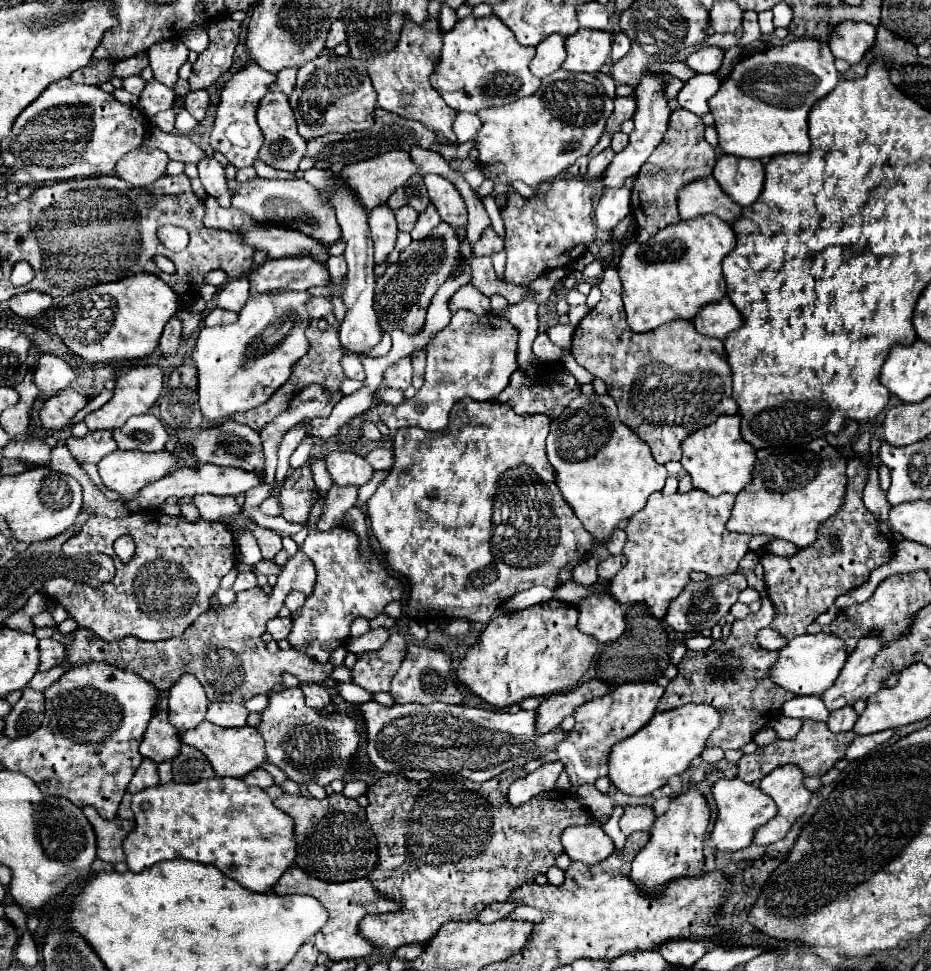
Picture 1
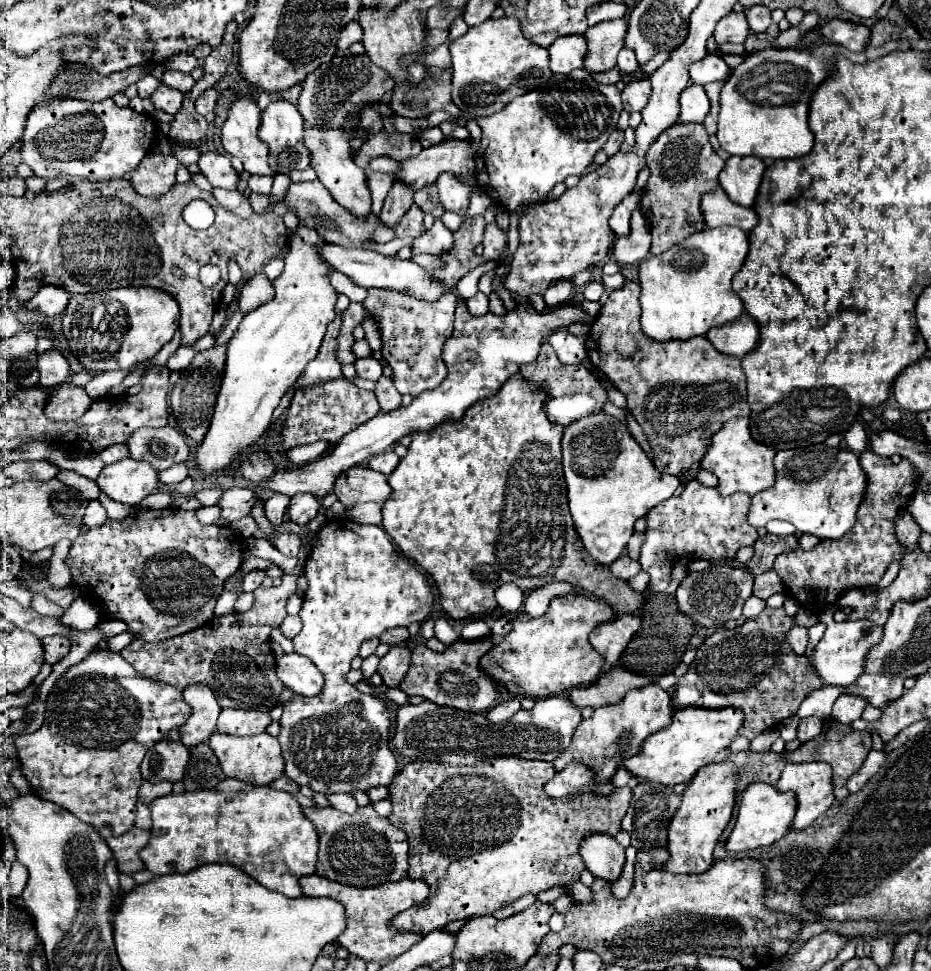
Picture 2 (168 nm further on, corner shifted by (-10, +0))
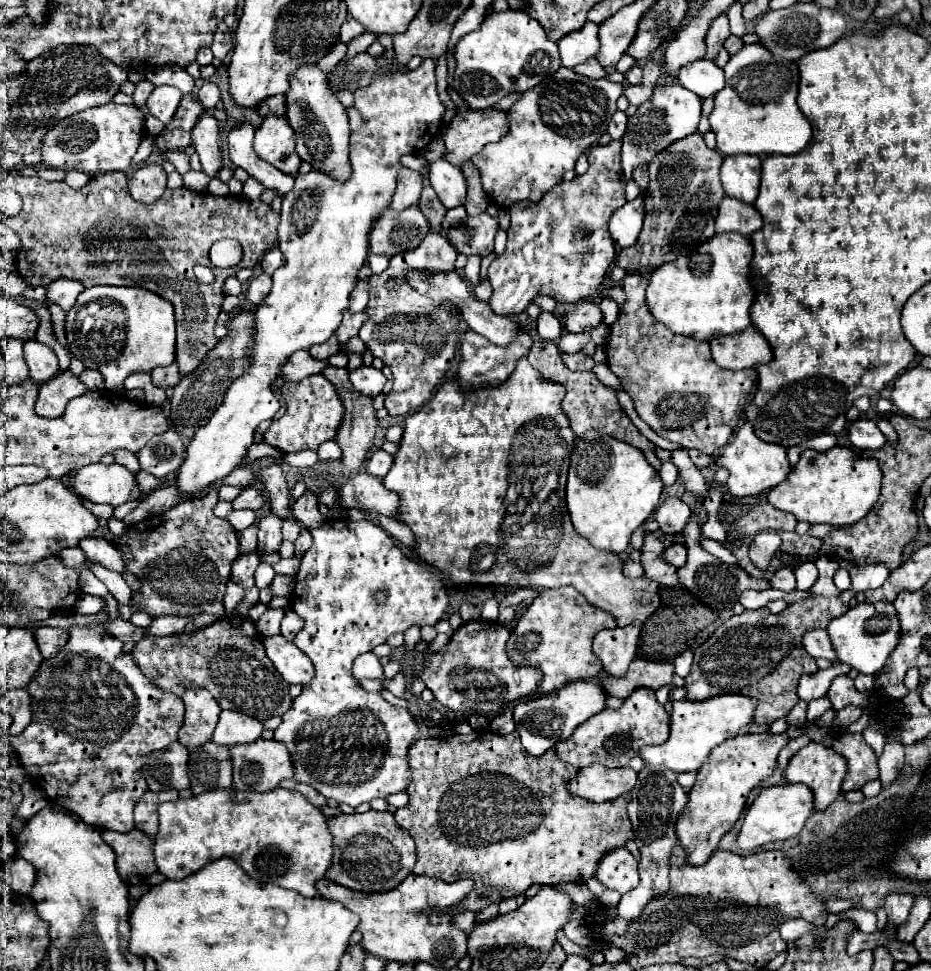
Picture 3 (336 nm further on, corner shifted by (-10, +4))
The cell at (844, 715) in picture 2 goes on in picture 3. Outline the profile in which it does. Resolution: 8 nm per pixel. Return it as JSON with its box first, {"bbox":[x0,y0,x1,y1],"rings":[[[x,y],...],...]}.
{"bbox":[827,674,869,710],"rings":[[[845,674],[837,676],[833,680],[827,696],[833,702],[835,710],[841,710],[841,708],[845,708],[849,704],[853,704],[853,706],[867,706],[869,704],[867,698],[861,692],[857,692],[857,688],[853,686],[853,678],[849,678]]]}

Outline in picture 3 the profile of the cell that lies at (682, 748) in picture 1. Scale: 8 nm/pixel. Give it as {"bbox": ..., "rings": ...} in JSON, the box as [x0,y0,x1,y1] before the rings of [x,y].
{"bbox":[641,694,755,772],"rings":[[[721,694],[707,700],[675,700],[671,712],[671,734],[669,740],[661,746],[641,748],[641,758],[647,764],[661,764],[673,772],[695,772],[703,766],[709,752],[727,740],[729,736],[737,736],[751,720],[755,712],[755,700],[739,694]]]}

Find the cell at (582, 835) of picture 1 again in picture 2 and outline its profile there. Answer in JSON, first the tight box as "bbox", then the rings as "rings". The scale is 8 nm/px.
{"bbox":[579,834,625,880],"rings":[[[607,834],[585,836],[579,844],[579,856],[583,858],[587,870],[603,880],[617,880],[625,864],[625,848]]]}

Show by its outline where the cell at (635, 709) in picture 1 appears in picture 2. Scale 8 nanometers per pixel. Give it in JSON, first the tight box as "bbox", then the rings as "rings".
{"bbox":[561,684,673,782],"rings":[[[657,684],[643,686],[639,690],[631,690],[625,694],[625,698],[619,704],[607,704],[593,712],[589,720],[583,720],[579,728],[575,730],[575,736],[567,748],[567,752],[561,756],[565,762],[577,760],[587,764],[593,772],[597,782],[607,782],[623,764],[625,758],[631,758],[639,752],[643,740],[651,736],[653,732],[665,728],[671,724],[673,706],[671,696]]]}

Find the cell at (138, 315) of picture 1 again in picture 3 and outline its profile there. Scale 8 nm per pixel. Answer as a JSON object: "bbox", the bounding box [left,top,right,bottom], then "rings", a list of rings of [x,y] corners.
{"bbox":[65,286,175,390],"rings":[[[93,286],[79,294],[75,306],[67,312],[65,322],[69,352],[87,368],[103,374],[109,390],[123,388],[123,380],[133,372],[151,372],[157,366],[173,364],[175,360],[175,312],[169,300],[147,292],[143,288],[121,286]]]}

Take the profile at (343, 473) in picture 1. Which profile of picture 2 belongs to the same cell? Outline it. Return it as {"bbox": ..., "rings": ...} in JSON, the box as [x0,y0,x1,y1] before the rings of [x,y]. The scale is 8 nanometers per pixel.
{"bbox":[335,464,391,508],"rings":[[[365,464],[353,466],[339,480],[335,480],[335,494],[345,504],[345,508],[351,508],[359,502],[383,502],[391,494],[391,486],[387,484],[387,478],[375,470],[371,470]]]}

